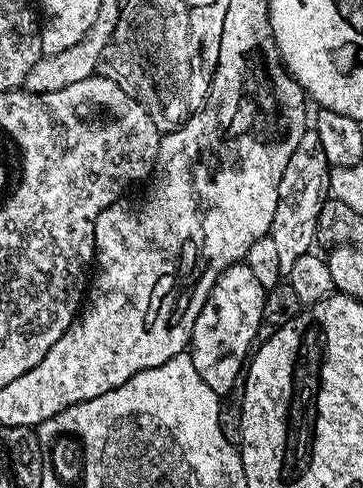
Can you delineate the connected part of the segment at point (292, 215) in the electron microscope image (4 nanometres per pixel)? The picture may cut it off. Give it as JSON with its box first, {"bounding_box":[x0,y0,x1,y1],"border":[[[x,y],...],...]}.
{"bounding_box":[269,130,328,274],"border":[[[307,130],[300,138],[296,150],[292,150],[292,158],[288,158],[288,166],[280,178],[276,214],[269,231],[269,235],[273,236],[276,242],[282,273],[289,274],[296,258],[300,258],[315,247],[318,234],[316,222],[322,209],[322,202],[327,196],[328,161],[320,146],[317,131]]]}

